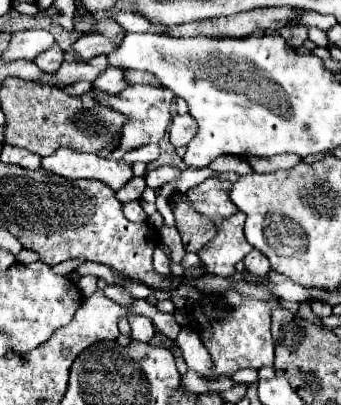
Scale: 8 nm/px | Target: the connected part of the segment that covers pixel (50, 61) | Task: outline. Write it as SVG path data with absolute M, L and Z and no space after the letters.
M55 44L53 48L49 48L47 52L41 52L37 58L35 58L35 64L45 70L45 72L57 72L59 66L63 62L63 50Z

